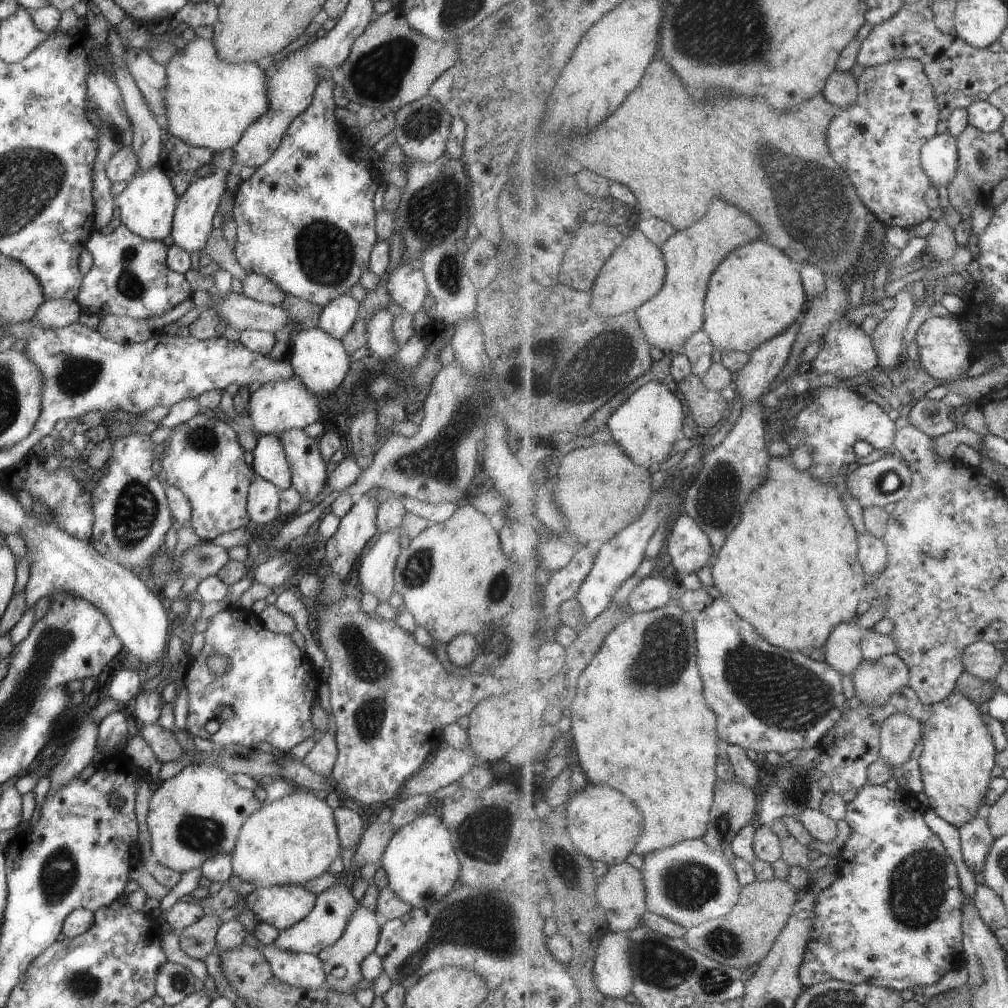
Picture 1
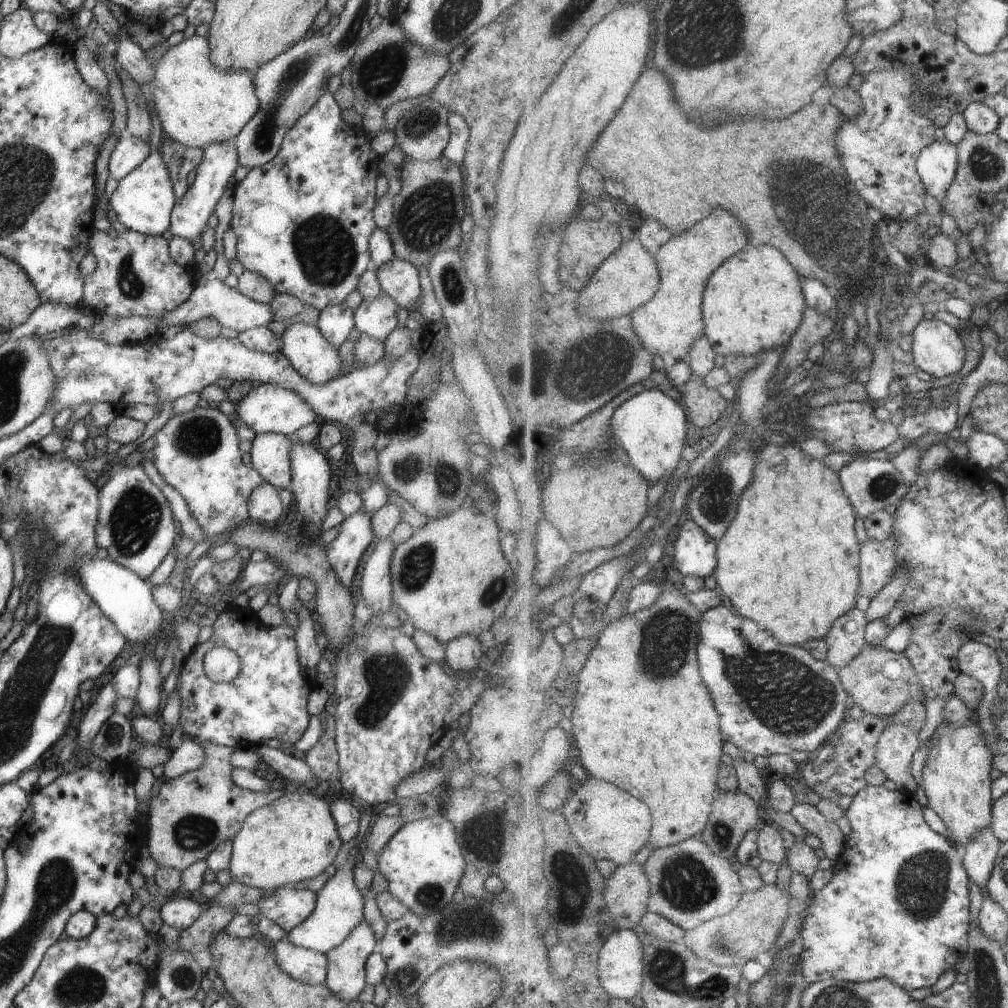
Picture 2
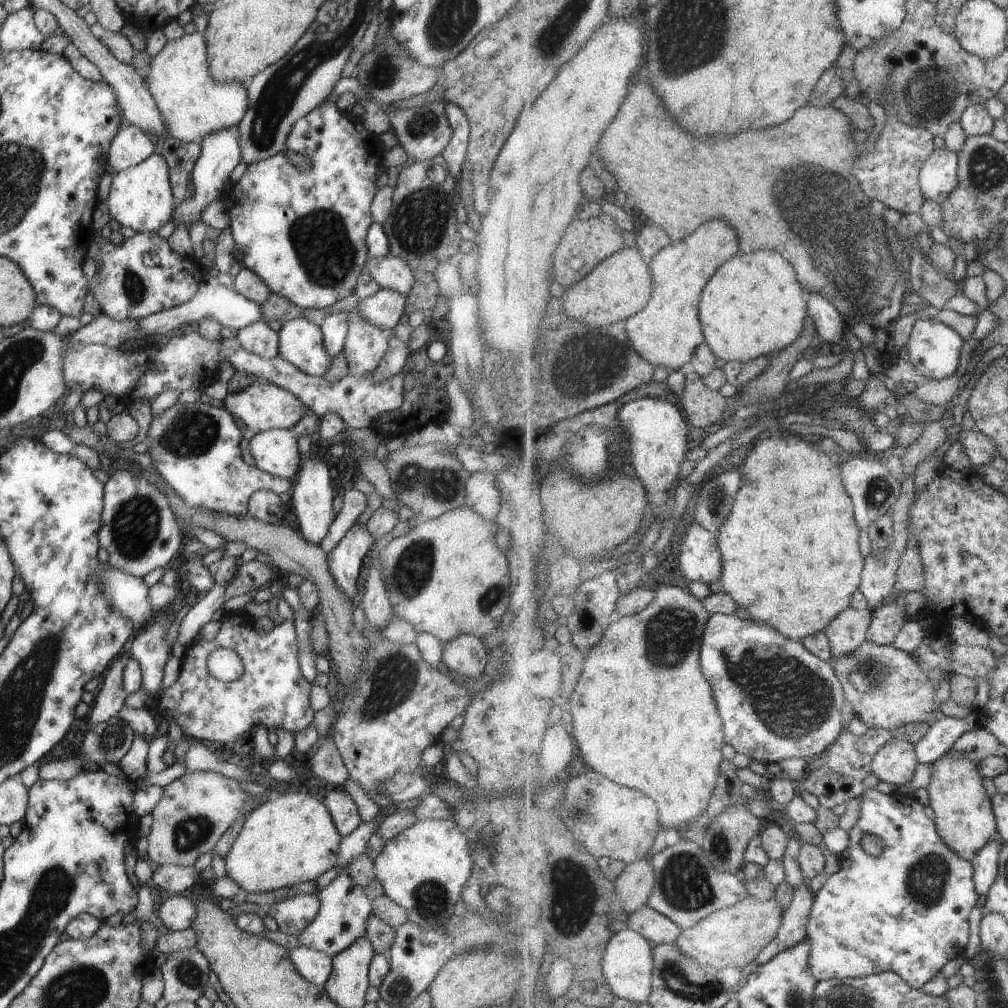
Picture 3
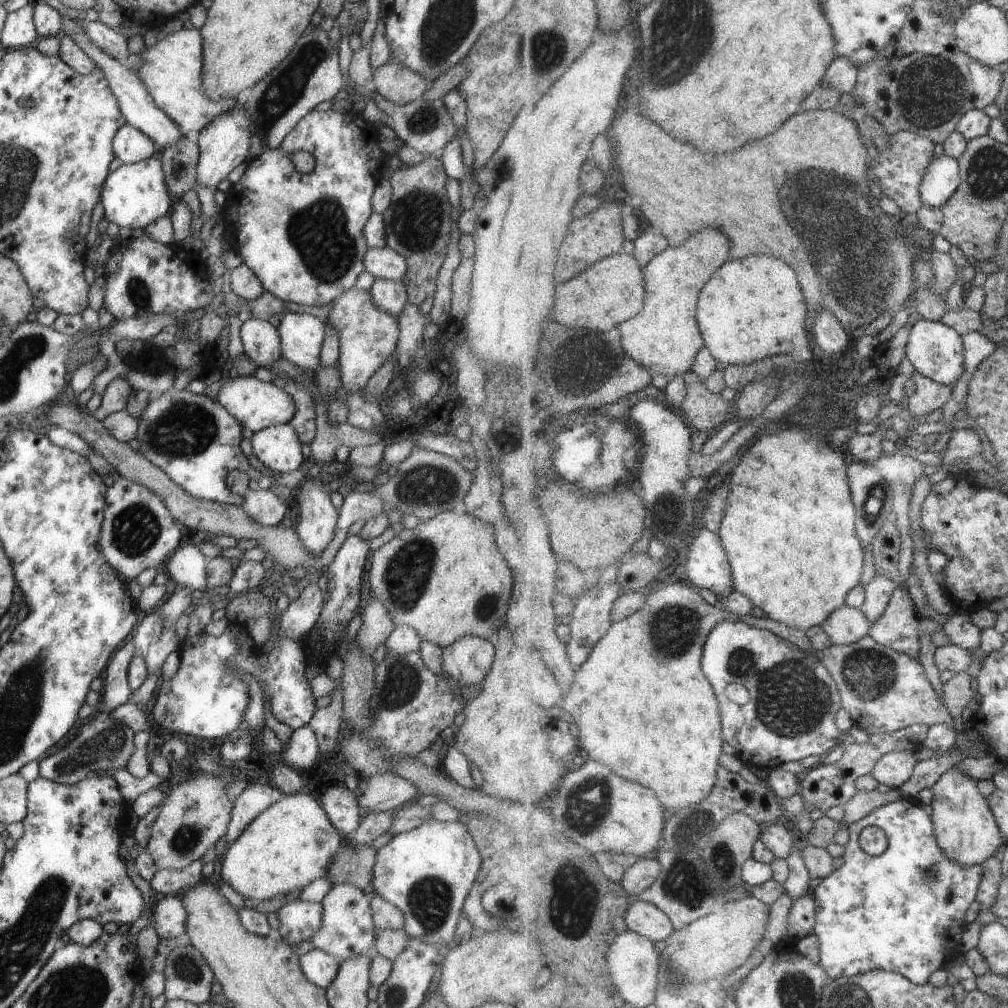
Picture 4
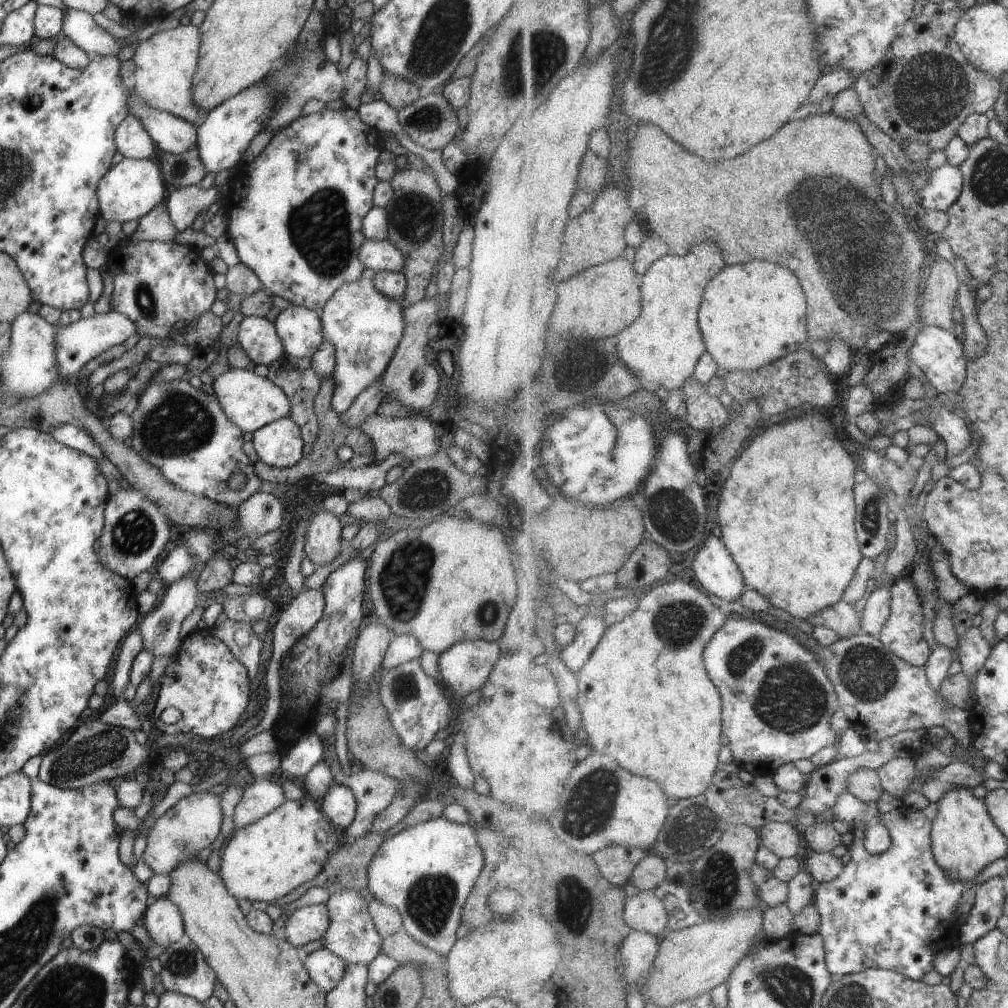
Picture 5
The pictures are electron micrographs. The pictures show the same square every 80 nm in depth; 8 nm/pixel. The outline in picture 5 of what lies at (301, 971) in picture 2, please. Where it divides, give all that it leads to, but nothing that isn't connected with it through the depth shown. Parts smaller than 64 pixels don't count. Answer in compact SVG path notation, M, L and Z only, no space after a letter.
M319 948L308 955L302 955L303 966L309 978L324 992L328 993L337 986L346 969L346 962L329 952Z

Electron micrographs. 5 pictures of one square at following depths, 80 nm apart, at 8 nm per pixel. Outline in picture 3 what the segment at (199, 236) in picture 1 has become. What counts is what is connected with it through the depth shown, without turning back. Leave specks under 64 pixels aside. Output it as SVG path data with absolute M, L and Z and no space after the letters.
M235 125L217 129L215 132L206 134L200 142L200 153L192 166L191 178L193 183L193 196L183 199L171 213L171 220L174 226L179 223L184 224L186 229L196 220L200 220L199 213L206 204L213 199L217 199L223 190L223 184L229 180L229 173L240 161L240 138Z

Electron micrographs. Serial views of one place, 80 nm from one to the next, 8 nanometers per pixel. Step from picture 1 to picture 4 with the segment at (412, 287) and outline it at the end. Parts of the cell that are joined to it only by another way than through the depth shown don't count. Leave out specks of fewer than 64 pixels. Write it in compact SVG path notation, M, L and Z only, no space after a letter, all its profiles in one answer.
M371 247L365 251L362 258L364 270L374 278L401 281L405 274L405 259L389 247Z

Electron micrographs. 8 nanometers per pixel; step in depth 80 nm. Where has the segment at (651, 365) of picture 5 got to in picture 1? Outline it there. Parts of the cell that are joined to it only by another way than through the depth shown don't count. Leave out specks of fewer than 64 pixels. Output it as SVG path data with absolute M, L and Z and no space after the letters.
M713 200L713 208L709 210L709 216L705 216L703 220L699 220L693 228L676 231L665 244L662 244L660 249L666 262L666 275L663 288L656 297L648 300L643 306L635 310L651 346L657 346L657 348L667 355L670 353L674 355L682 353L684 344L688 342L688 339L697 331L704 330L704 306L713 273L736 248L753 242L757 238L761 238L761 230L751 220L751 216L747 216L745 212L741 212L739 208L735 208L735 206L731 206L731 204L723 202L723 200Z

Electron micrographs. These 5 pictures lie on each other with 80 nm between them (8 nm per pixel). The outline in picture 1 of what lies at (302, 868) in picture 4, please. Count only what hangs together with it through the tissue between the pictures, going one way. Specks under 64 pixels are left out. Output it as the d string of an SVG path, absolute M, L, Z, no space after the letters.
M299 787L269 804L263 804L243 821L230 852L232 874L254 887L301 885L327 871L340 850L333 809L324 800L309 794L308 789Z

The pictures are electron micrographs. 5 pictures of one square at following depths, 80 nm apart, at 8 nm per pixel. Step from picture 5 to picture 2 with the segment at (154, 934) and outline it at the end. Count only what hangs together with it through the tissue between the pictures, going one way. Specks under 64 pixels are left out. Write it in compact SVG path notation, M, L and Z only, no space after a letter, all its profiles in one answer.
M179 895L164 899L158 912L162 922L182 931L199 918L202 910L203 905L198 904L195 899Z

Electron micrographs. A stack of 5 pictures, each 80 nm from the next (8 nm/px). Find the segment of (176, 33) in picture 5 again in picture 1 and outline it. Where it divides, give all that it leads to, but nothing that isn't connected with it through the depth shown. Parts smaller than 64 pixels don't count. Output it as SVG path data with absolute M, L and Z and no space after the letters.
M195 37L164 64L162 99L166 110L163 128L185 144L219 152L231 149L243 131L269 108L266 78L255 63L229 64L217 58L216 47Z

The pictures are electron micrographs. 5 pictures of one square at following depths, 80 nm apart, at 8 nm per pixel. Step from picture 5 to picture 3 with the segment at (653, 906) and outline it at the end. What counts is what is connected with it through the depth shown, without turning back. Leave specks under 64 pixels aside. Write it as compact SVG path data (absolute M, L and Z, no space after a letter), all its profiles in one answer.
M648 904L628 916L630 928L655 944L674 943L683 932L667 915Z

